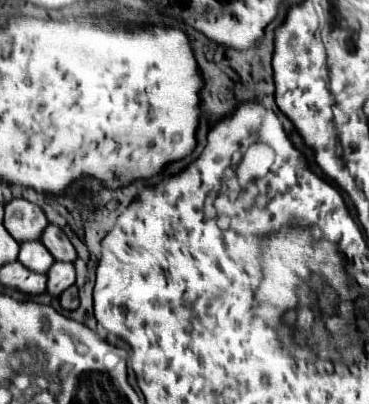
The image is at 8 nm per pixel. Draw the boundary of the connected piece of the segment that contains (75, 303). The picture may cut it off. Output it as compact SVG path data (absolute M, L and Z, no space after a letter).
M69 286L61 296L59 296L59 304L63 310L75 310L79 308L79 296L77 296L77 288Z

